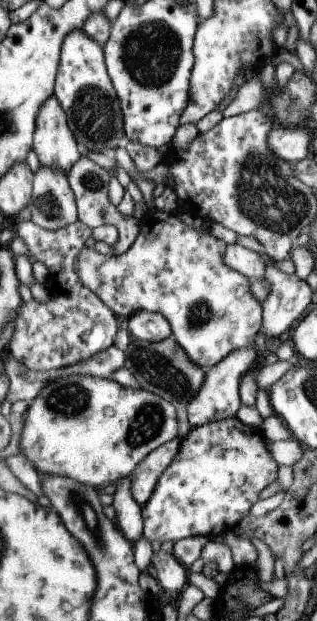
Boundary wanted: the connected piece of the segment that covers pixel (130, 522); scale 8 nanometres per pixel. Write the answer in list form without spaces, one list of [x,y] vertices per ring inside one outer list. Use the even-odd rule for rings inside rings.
[[[127,476],[120,483],[115,483],[117,487],[110,500],[115,510],[113,523],[124,539],[132,544],[142,536],[142,518],[140,506],[131,499],[129,479]]]

